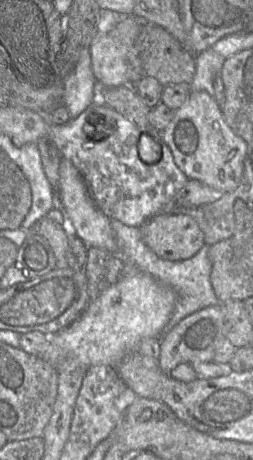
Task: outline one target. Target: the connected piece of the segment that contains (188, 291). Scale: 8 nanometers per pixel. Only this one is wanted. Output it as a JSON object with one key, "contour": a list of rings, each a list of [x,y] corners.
{"contour":[[[115,219],[111,220],[111,226],[117,239],[120,257],[123,259],[124,263],[130,264],[150,274],[174,291],[176,301],[165,332],[176,326],[186,316],[203,308],[220,303],[210,281],[213,262],[209,258],[208,245],[205,244],[198,253],[189,259],[169,261],[158,257],[144,243],[139,227],[124,225],[122,222]]]}

